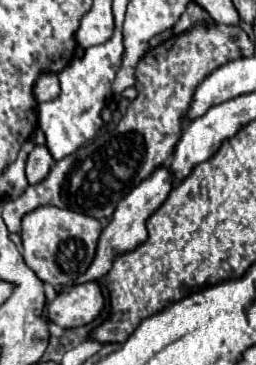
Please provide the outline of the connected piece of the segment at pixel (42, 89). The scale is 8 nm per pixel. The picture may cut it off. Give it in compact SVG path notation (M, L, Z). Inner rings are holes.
M40 73L38 75L38 79L34 83L34 97L38 103L56 99L58 91L60 91L60 85L58 85L58 77L54 73Z

